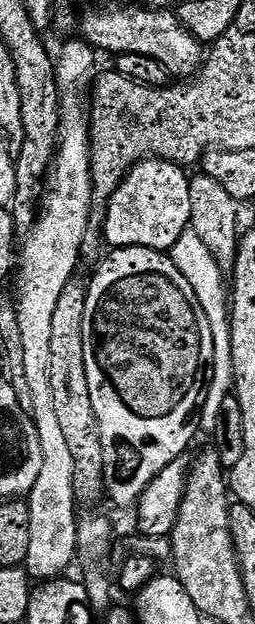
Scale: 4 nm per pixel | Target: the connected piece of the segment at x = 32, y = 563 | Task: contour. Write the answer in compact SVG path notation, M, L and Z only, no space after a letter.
M76 39L57 53L55 74L59 88L59 147L55 151L55 159L51 162L51 171L45 182L45 192L37 209L35 224L26 234L27 242L22 242L21 252L17 257L17 277L19 273L19 301L17 297L17 312L21 327L21 344L25 350L25 379L29 382L29 395L33 395L33 407L30 415L37 427L37 439L41 439L41 475L37 475L37 483L33 483L27 506L29 507L29 555L25 566L28 576L35 581L54 580L64 576L63 573L74 561L79 552L78 527L81 513L78 513L75 499L75 464L73 455L69 452L69 443L61 431L57 414L53 408L53 386L49 380L51 370L51 328L53 327L53 311L57 307L57 299L61 299L61 291L65 291L65 283L76 276L75 268L81 265L83 236L91 224L93 202L93 183L91 182L91 143L89 140L89 109L85 104L85 90L94 82L97 76L95 69L96 50L86 41Z

